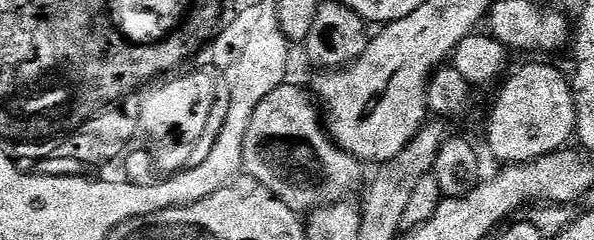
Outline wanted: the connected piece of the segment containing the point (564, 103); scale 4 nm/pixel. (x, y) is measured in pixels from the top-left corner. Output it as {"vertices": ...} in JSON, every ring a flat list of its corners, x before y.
{"vertices":[[538,61,542,62,530,62,520,67,501,83,502,91,494,102,490,127,486,130,490,150,499,158,499,163,534,162,563,149,569,143,566,141,575,137,578,117,571,79,567,75,565,78,556,67,549,66,546,63,549,61]]}

